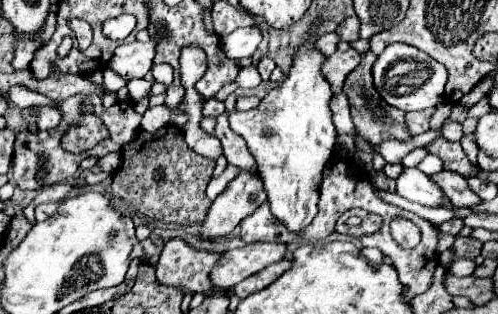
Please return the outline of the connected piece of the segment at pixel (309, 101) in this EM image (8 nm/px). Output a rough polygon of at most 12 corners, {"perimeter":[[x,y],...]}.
{"perimeter":[[314,42],[260,106],[228,114],[270,212],[303,231],[334,156]]}

